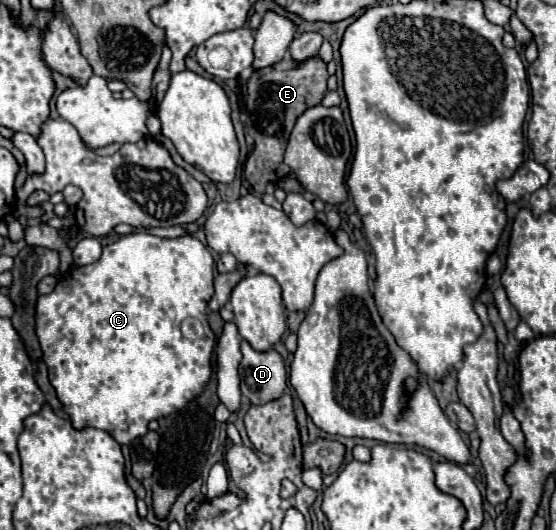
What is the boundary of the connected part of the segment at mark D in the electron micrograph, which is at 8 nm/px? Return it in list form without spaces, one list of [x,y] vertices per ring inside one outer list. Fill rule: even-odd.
[[[242,340],[240,362],[240,390],[252,404],[266,404],[278,400],[286,388],[286,368],[282,356],[270,348],[266,352],[254,350]]]

